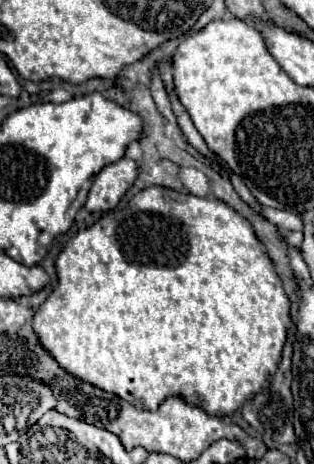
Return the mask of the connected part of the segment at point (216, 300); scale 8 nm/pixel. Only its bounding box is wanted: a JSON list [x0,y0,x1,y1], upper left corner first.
[33,187,291,417]

